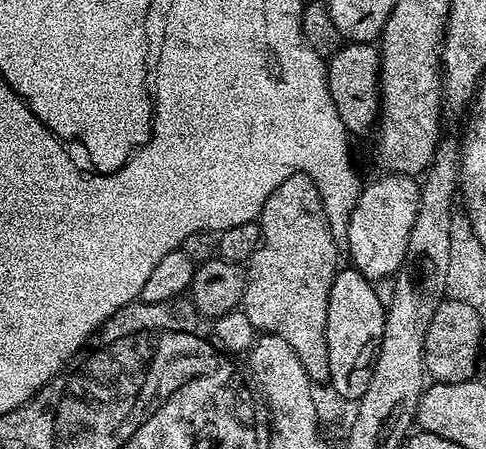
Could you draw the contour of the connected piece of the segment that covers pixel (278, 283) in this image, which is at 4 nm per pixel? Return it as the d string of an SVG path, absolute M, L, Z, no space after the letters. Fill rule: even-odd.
M303 173L284 179L284 183L280 183L280 187L272 191L272 195L268 195L262 208L260 224L262 241L248 262L246 290L242 296L240 309L248 315L252 327L259 334L280 335L280 339L286 340L291 345L292 351L296 351L296 359L300 359L304 371L308 371L311 382L329 382L330 368L328 367L328 339L326 338L328 291L332 291L334 276L338 274L340 268L339 242L328 223L324 203L312 179Z

